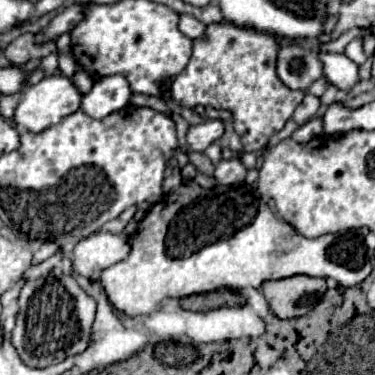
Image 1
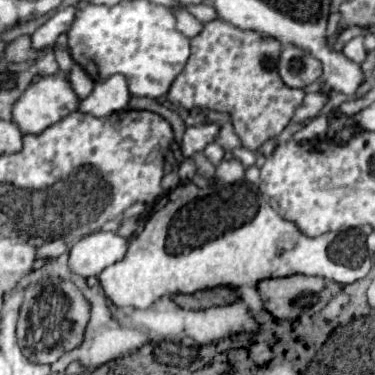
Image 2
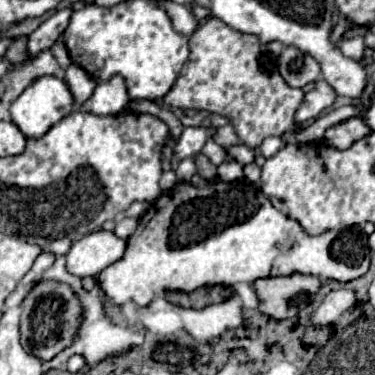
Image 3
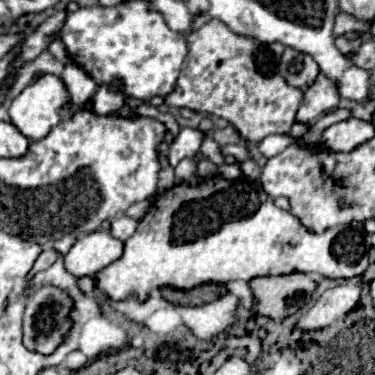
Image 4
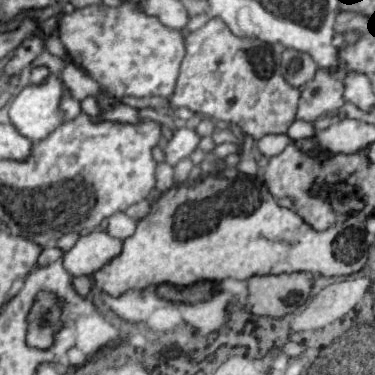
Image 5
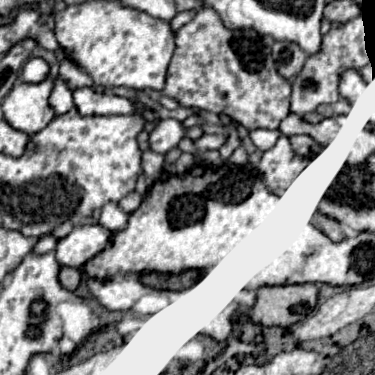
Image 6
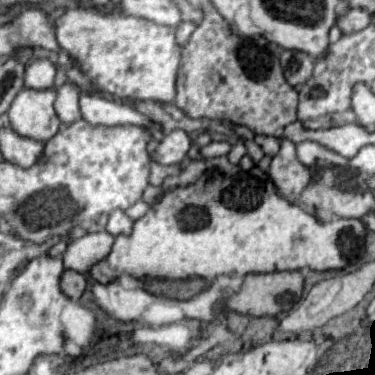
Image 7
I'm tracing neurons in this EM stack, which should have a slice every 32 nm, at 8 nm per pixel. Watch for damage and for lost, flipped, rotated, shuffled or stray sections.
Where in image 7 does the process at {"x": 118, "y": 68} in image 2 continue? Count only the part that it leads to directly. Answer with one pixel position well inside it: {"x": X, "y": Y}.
{"x": 128, "y": 57}

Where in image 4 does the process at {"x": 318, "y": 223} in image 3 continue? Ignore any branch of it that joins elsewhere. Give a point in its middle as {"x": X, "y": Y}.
{"x": 325, "y": 189}

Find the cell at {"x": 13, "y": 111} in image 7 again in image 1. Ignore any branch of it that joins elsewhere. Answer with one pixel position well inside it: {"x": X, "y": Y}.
{"x": 45, "y": 105}

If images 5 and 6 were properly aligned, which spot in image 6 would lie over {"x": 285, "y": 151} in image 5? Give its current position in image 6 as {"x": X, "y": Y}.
{"x": 279, "y": 145}

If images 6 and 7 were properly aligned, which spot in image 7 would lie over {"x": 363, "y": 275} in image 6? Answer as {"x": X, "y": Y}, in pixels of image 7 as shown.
{"x": 350, "y": 262}

